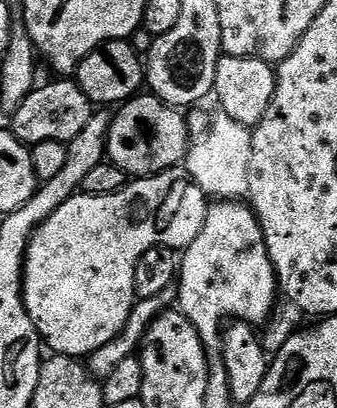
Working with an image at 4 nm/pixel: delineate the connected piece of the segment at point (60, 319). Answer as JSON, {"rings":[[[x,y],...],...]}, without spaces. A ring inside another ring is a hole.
{"rings":[[[174,167],[164,169],[161,173],[138,176],[111,195],[91,195],[82,191],[76,197],[67,199],[67,203],[63,203],[63,207],[59,207],[59,211],[55,211],[55,215],[51,215],[35,230],[25,256],[25,279],[23,282],[25,306],[31,315],[31,323],[35,323],[42,342],[48,348],[50,345],[54,354],[78,359],[88,358],[89,354],[99,351],[99,347],[103,347],[103,343],[111,343],[111,339],[115,339],[123,331],[123,327],[133,310],[135,304],[135,267],[139,263],[139,259],[143,259],[143,255],[147,251],[151,251],[151,247],[162,245],[168,249],[183,251],[188,245],[195,243],[195,237],[199,235],[199,231],[203,231],[203,223],[207,219],[210,204],[210,198],[189,177],[188,171],[183,167]]]}

